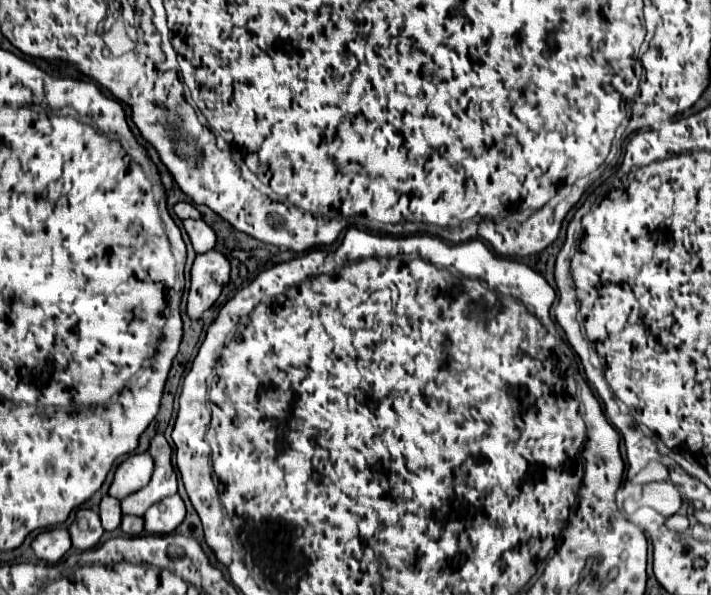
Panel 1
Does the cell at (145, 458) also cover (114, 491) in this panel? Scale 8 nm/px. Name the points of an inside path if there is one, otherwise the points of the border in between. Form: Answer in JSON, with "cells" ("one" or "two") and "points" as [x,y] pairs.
{"cells":"one","points":[[129,477]]}

